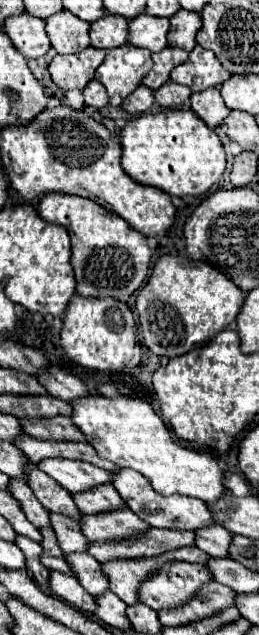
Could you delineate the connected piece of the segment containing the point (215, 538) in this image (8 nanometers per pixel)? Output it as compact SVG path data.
M210 525L196 531L196 545L212 557L230 557L228 547L232 545L232 533L220 525Z

